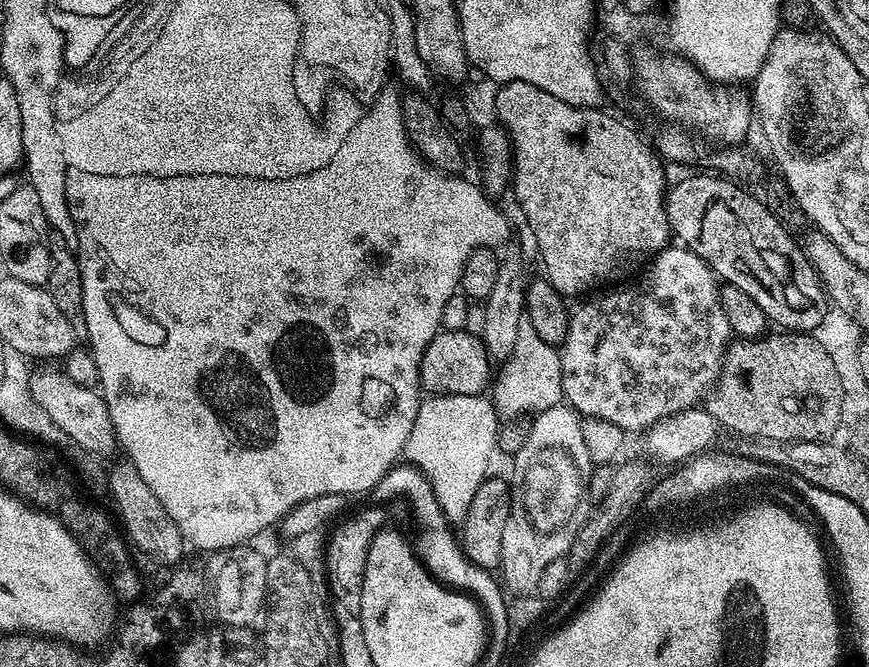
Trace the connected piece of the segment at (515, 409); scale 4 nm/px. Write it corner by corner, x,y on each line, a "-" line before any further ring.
527,318
518,322
514,346
503,364
504,370
500,378
498,376
494,382
496,396
491,397
492,406
501,421
509,422
527,417
529,414
539,414
551,408
561,407
564,391
560,353
553,345
542,342
542,338
538,338
538,333
534,330
534,326
530,326

